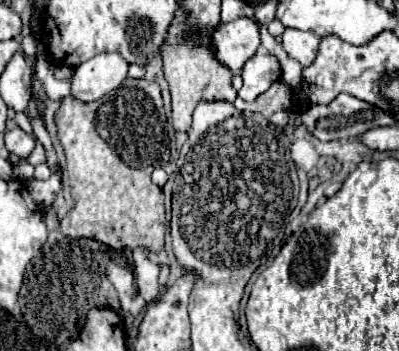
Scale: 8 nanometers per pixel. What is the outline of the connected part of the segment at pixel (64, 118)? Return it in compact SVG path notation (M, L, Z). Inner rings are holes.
M127 78L117 90L109 92L101 100L83 104L73 96L61 100L61 108L55 116L59 128L59 140L65 150L69 166L71 196L75 200L73 210L61 220L61 232L71 238L91 238L115 252L135 248L159 252L163 248L165 236L165 208L163 190L153 184L151 172L169 162L169 136L167 136L167 116L163 112L163 100L159 84L145 78Z

